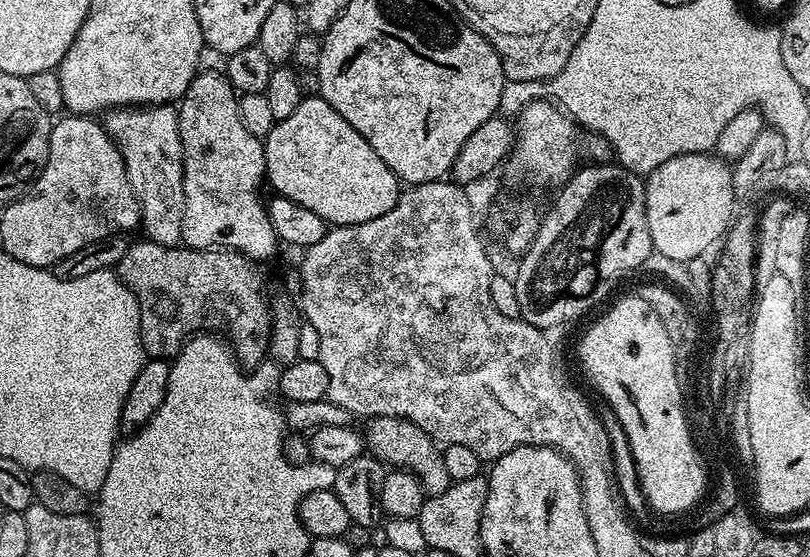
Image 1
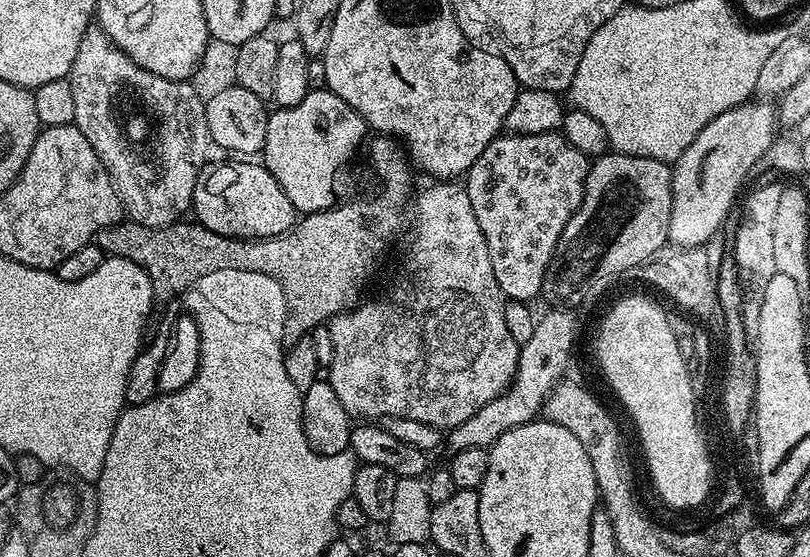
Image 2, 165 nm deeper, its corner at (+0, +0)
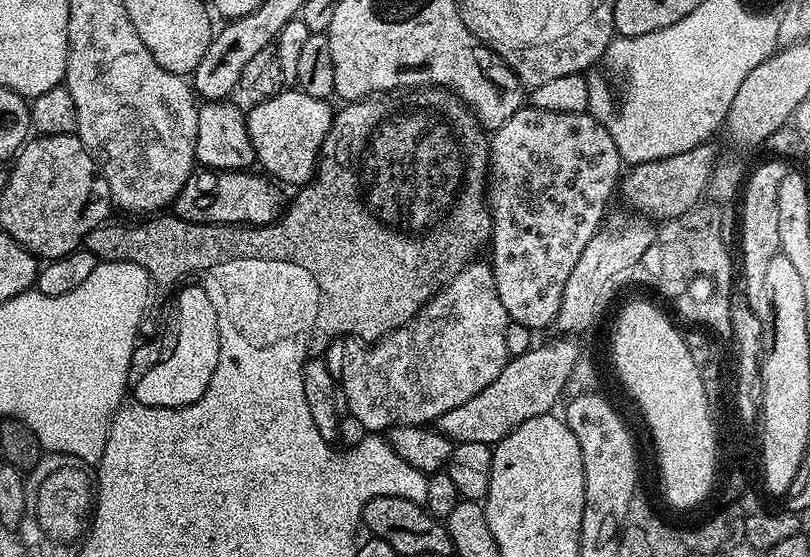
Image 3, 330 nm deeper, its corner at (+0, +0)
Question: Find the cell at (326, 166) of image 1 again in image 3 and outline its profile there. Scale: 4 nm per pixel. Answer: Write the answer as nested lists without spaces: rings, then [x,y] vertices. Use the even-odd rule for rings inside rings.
[[[283,90],[247,109],[248,133],[256,148],[256,160],[273,181],[303,186],[315,176],[318,153],[332,125],[334,108],[330,105],[328,100],[310,98],[310,94],[299,90]]]

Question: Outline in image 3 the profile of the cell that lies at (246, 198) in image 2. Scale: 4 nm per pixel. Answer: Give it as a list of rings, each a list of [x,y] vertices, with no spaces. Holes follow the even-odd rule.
[[[196,170],[178,194],[174,205],[175,215],[192,220],[195,224],[272,224],[280,219],[285,207],[281,189],[267,175],[255,176],[255,171],[217,172]]]

